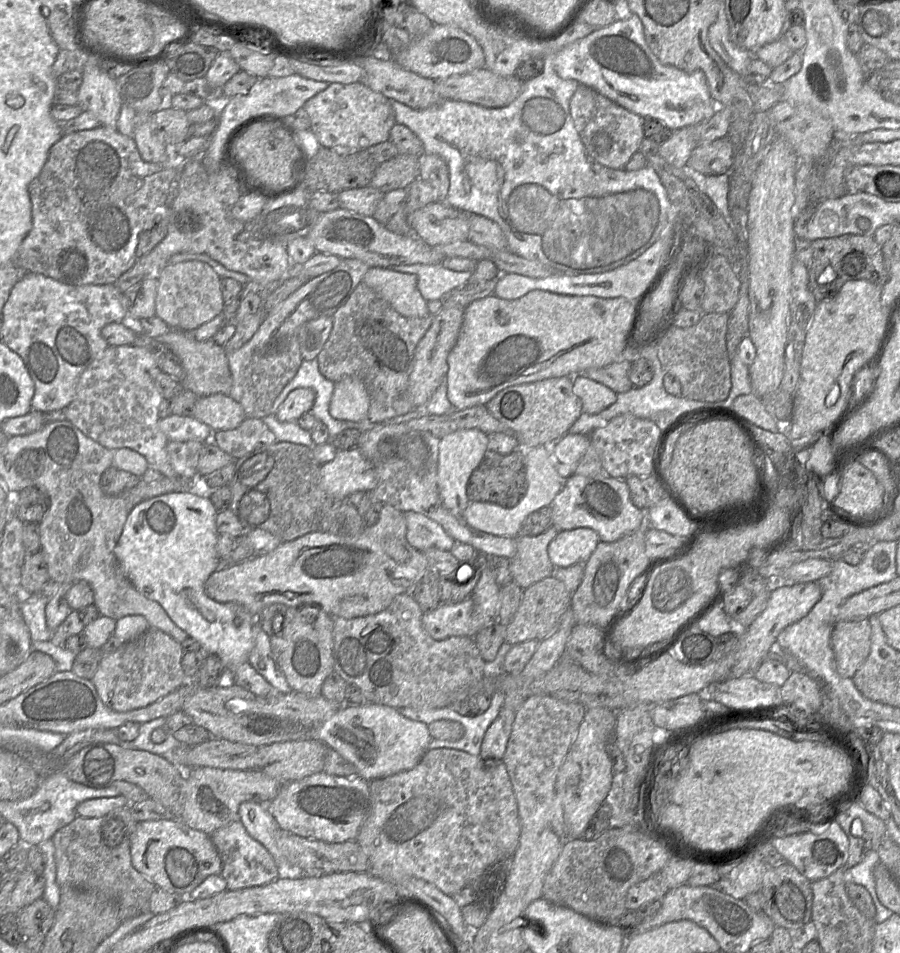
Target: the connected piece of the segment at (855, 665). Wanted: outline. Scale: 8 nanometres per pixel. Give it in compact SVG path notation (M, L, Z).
M868 619L841 621L834 624L831 634L836 669L842 677L853 678L870 653L871 625Z

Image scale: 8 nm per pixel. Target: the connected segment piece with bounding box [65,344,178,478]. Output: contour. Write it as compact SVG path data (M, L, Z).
M132 345L108 346L80 375L76 393L65 408L65 417L82 433L102 446L116 450L129 448L144 456L149 467L160 471L163 476L177 478L167 451L167 437L159 427L159 406L164 399L158 392L154 379L156 360L146 348Z

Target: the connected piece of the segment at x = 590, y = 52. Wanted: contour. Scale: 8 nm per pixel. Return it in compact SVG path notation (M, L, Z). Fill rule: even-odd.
M636 14L596 29L588 36L558 51L554 60L554 69L560 78L573 79L591 87L628 111L643 118L655 119L673 131L685 126L698 125L711 118L719 107L709 93L703 71L687 72L671 65L664 65L658 60L645 41L643 24Z

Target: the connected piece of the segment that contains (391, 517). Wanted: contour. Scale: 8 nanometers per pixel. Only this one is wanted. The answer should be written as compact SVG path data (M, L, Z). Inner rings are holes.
M384 504L377 522L372 526L365 526L356 535L336 535L320 531L281 542L264 556L251 557L237 564L218 568L205 582L204 590L212 600L240 604L256 617L265 607L279 603L288 607L319 605L332 617L353 619L376 614L387 608L397 595L411 593L430 570L424 551L417 550L407 541L404 513Z

